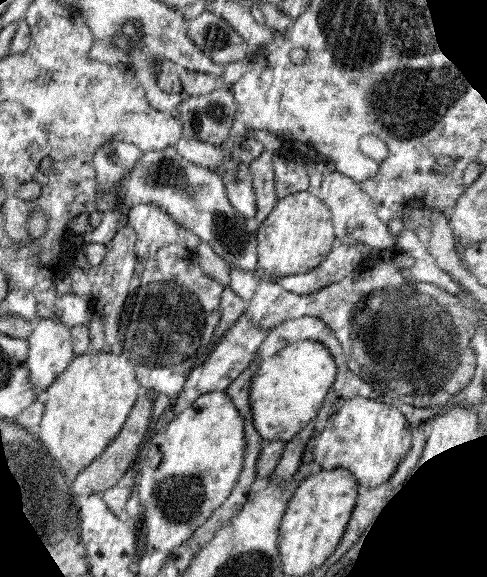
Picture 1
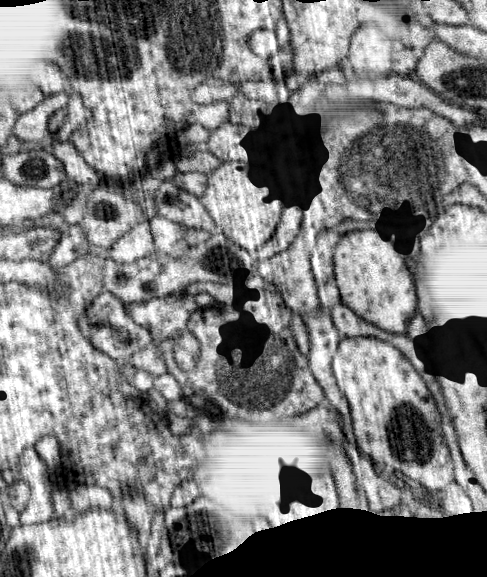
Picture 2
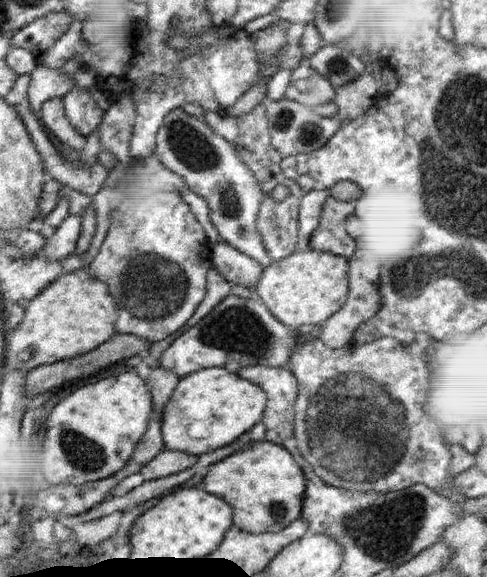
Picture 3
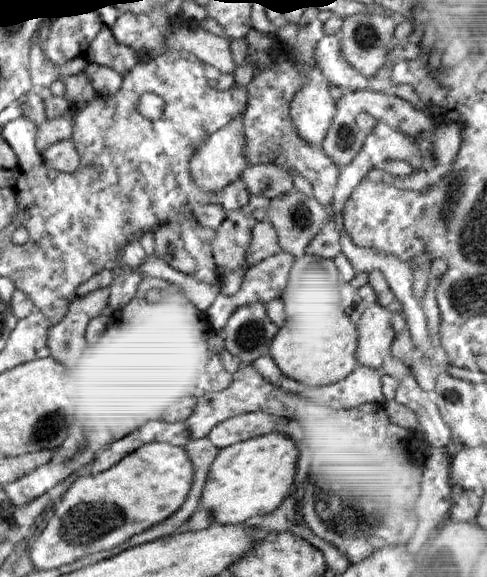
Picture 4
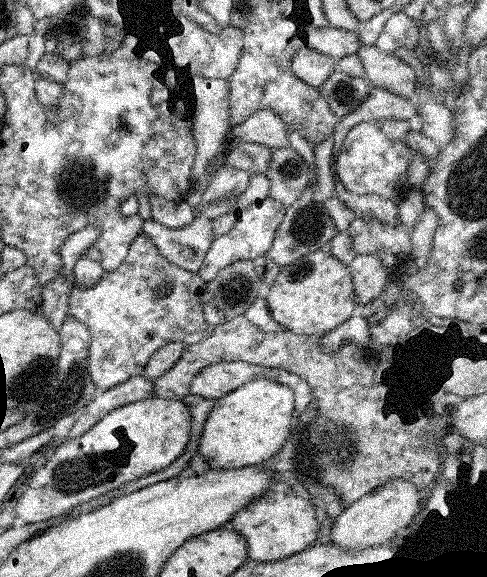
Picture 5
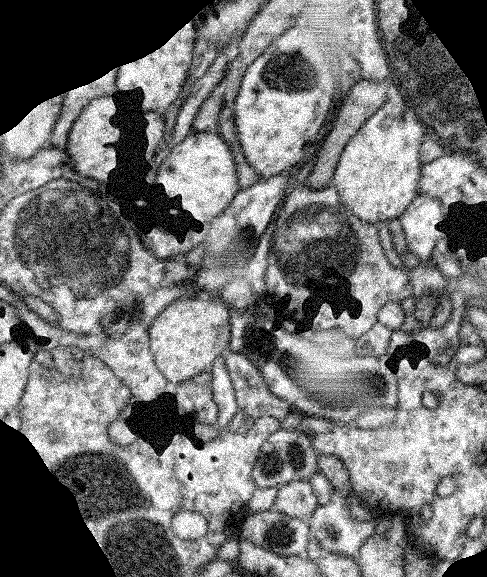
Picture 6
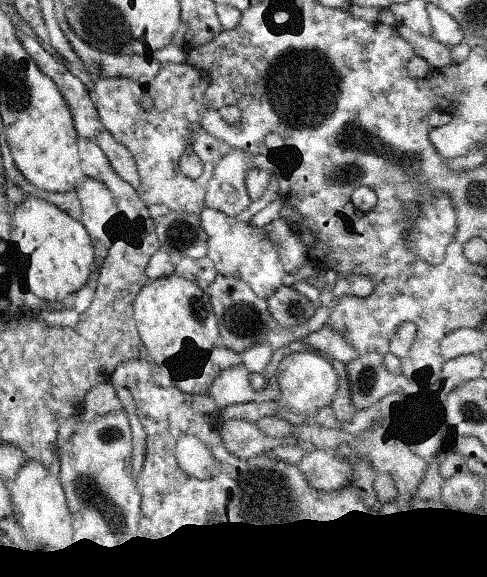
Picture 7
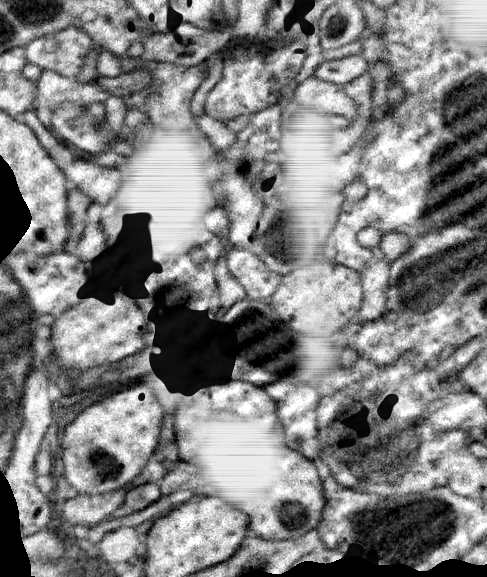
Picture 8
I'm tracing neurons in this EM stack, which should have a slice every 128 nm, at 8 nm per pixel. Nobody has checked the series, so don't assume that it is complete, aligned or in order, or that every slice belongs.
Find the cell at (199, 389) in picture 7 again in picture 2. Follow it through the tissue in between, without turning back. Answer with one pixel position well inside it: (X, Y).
(231, 142)

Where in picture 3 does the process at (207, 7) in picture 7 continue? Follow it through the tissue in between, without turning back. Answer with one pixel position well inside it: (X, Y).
(63, 243)

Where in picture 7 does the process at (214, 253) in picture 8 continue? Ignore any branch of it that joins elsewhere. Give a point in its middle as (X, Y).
(157, 138)

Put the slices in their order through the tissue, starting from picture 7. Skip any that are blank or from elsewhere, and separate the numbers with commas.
7, 5, 4, 2, 1, 6, 3, 8

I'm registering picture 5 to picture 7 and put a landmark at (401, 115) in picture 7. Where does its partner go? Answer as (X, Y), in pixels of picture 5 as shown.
(90, 84)

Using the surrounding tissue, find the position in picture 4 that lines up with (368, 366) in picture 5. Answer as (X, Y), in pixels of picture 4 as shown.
(374, 415)

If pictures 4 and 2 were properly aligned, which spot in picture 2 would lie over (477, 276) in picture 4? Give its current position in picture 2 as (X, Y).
(178, 40)

